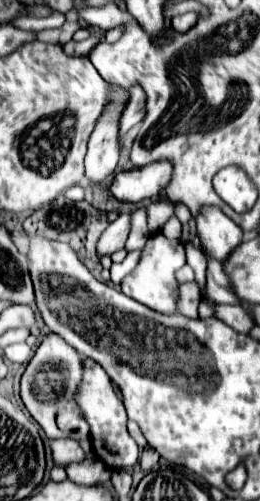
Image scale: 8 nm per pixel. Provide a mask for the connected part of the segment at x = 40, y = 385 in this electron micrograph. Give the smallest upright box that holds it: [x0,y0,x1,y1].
[21,333,89,441]

